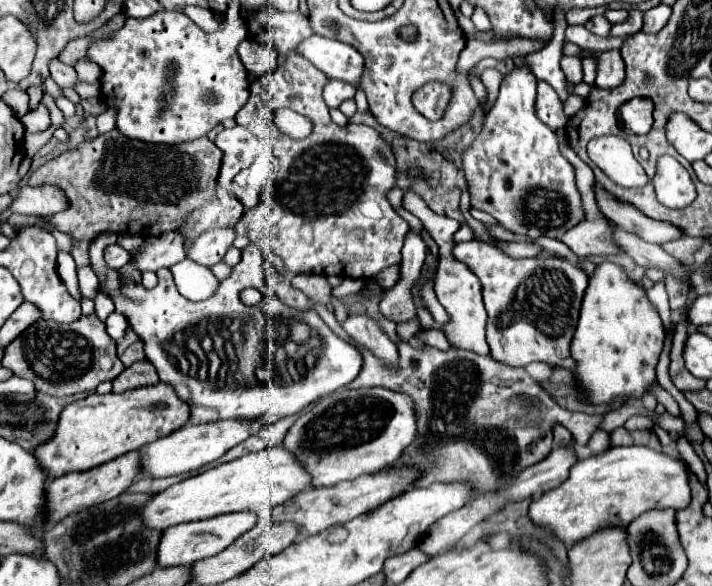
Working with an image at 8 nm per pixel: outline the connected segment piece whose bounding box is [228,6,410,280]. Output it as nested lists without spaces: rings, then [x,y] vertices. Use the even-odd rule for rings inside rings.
[[[264,6],[250,13],[245,22],[248,26],[246,38],[258,44],[276,44],[278,54],[286,56],[287,60],[282,66],[276,66],[274,72],[260,76],[252,82],[248,104],[236,114],[237,125],[248,128],[260,142],[258,154],[252,160],[252,164],[248,168],[242,168],[232,178],[232,184],[228,188],[228,192],[241,203],[248,190],[258,190],[258,204],[248,210],[244,208],[236,224],[236,240],[249,238],[252,244],[262,248],[264,273],[265,270],[270,270],[270,274],[274,267],[272,260],[275,255],[286,264],[286,268],[292,274],[320,274],[320,276],[336,274],[342,278],[364,278],[364,280],[376,276],[388,266],[400,264],[402,242],[410,226],[406,220],[402,220],[396,214],[396,210],[386,200],[386,192],[396,186],[394,154],[374,128],[364,124],[348,124],[340,128],[330,120],[328,106],[322,98],[322,88],[326,86],[328,78],[324,76],[324,72],[316,70],[306,58],[292,54],[292,50],[302,40],[314,34],[308,16],[302,16],[300,12],[280,12],[270,6]],[[278,108],[290,108],[310,118],[312,134],[308,138],[298,139],[280,132],[280,128],[274,124],[274,116]]]

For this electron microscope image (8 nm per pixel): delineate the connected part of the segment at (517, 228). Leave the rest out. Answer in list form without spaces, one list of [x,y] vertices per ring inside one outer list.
[[[512,68],[502,80],[498,100],[488,112],[484,126],[476,140],[462,152],[462,170],[470,190],[470,206],[488,212],[508,232],[528,236],[532,240],[540,236],[560,238],[584,218],[580,192],[574,180],[572,164],[558,150],[556,134],[542,124],[534,114],[536,102],[536,76],[526,68]]]

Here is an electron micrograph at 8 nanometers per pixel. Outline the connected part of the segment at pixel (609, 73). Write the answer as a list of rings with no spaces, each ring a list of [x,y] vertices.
[[[580,50],[580,58],[596,60],[596,86],[598,88],[616,88],[624,80],[624,60],[620,60],[618,50],[596,52],[596,50]]]

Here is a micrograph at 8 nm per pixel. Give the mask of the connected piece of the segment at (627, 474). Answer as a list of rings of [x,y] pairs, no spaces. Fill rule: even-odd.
[[[616,446],[602,454],[578,460],[570,476],[558,488],[544,492],[530,504],[534,524],[552,530],[562,542],[578,542],[606,526],[628,526],[648,510],[682,510],[690,504],[692,492],[688,470],[680,458],[666,456],[646,446]]]

